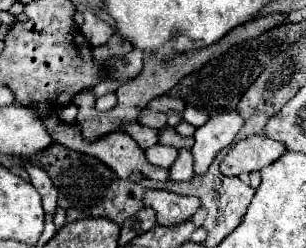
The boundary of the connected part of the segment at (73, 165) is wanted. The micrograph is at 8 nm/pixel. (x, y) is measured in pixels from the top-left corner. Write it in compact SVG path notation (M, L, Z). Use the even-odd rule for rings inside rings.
M52 144L32 158L34 158L34 166L44 168L52 178L54 186L58 188L58 206L62 206L64 210L70 210L70 208L86 210L100 204L100 200L106 196L106 190L114 178L114 172L98 158L88 158L88 154L70 150L62 144Z

